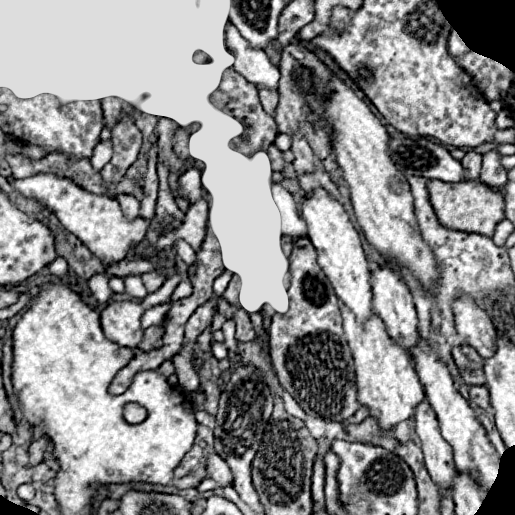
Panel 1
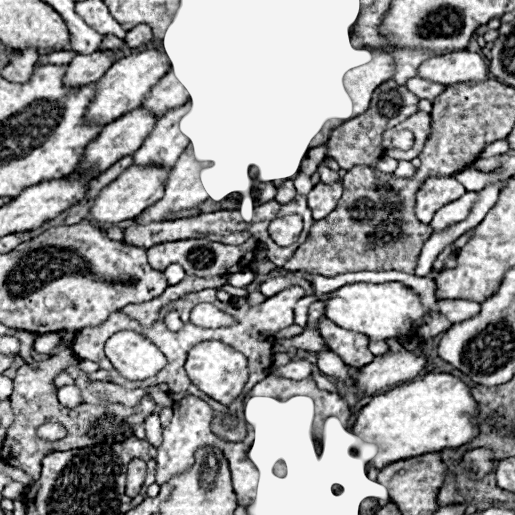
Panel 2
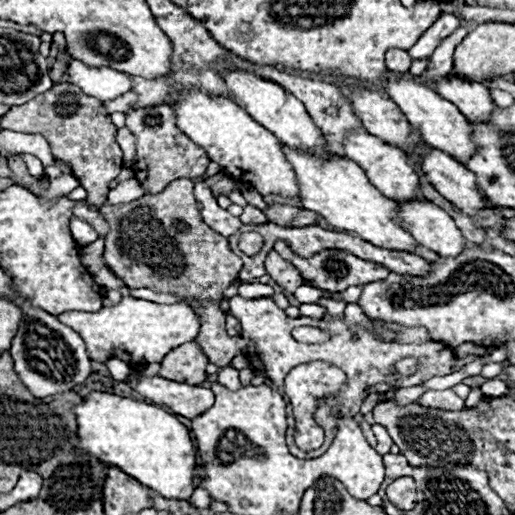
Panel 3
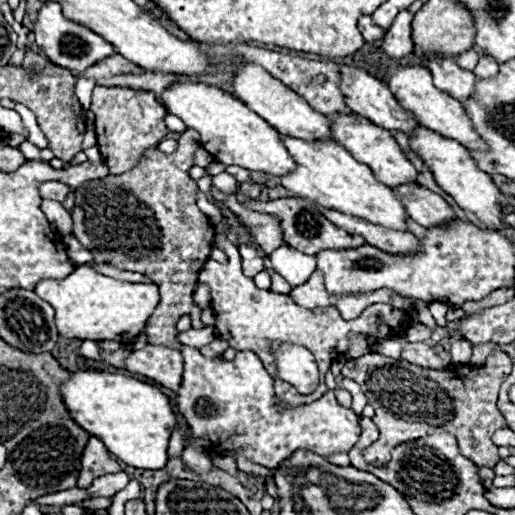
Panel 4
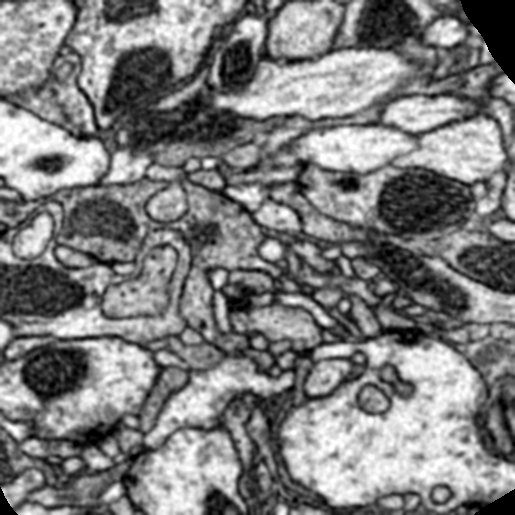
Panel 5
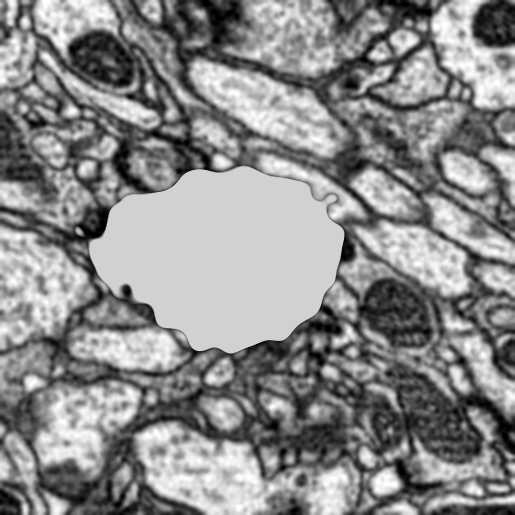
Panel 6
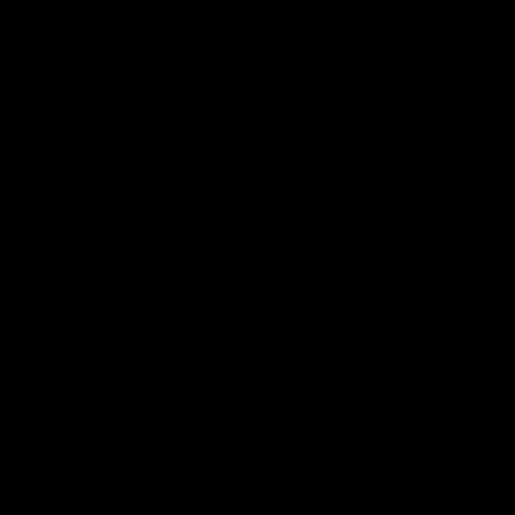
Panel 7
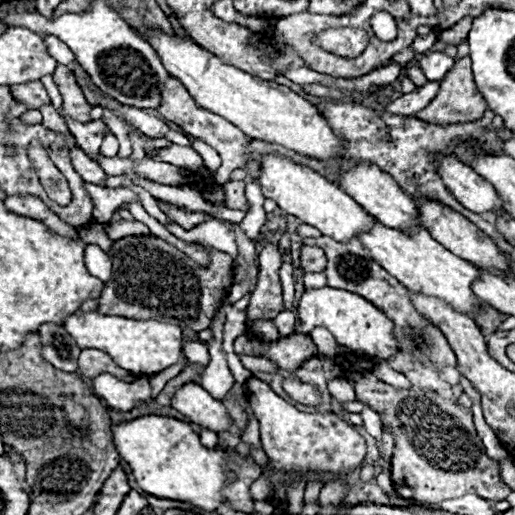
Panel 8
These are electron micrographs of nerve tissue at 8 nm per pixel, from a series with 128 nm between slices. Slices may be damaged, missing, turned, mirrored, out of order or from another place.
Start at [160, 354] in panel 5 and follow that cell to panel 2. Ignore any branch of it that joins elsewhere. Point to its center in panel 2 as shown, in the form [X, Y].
[455, 212]

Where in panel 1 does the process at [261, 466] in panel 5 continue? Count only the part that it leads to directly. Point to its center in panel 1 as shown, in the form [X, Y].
[0, 300]

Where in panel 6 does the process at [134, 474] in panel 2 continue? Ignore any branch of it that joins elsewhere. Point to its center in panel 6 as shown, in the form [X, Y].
[449, 445]

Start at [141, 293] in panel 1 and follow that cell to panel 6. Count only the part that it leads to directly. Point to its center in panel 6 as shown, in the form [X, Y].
[222, 371]

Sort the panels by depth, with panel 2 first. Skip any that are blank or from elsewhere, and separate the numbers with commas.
2, 3, 4, 8, 6, 1, 5

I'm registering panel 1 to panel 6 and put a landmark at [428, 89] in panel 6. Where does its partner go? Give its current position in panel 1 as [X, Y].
[483, 217]

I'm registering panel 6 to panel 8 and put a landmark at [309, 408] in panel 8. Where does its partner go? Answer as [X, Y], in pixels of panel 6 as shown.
[307, 401]

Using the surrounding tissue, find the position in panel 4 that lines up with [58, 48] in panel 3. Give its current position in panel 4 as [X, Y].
[22, 17]

